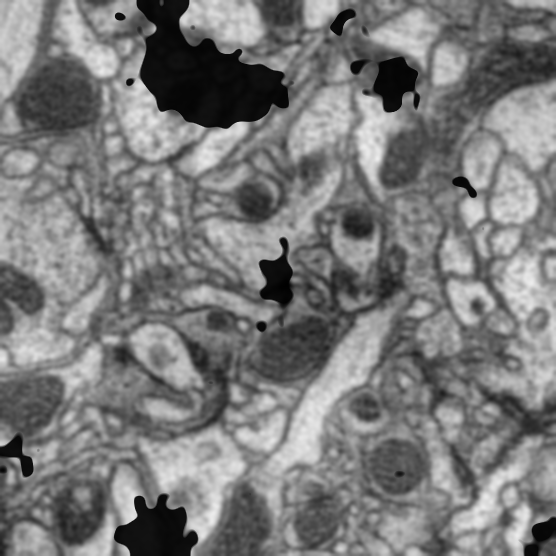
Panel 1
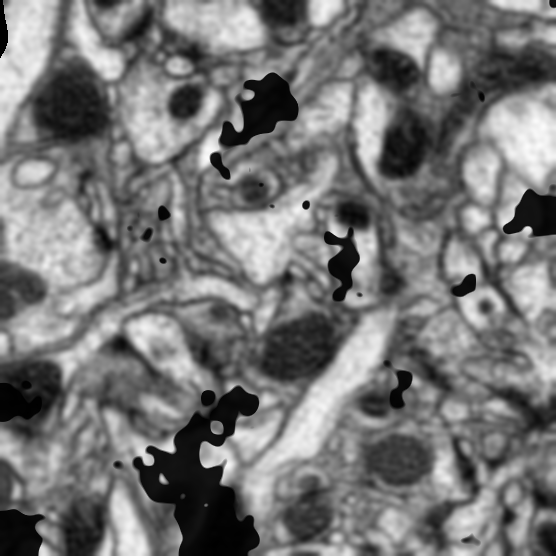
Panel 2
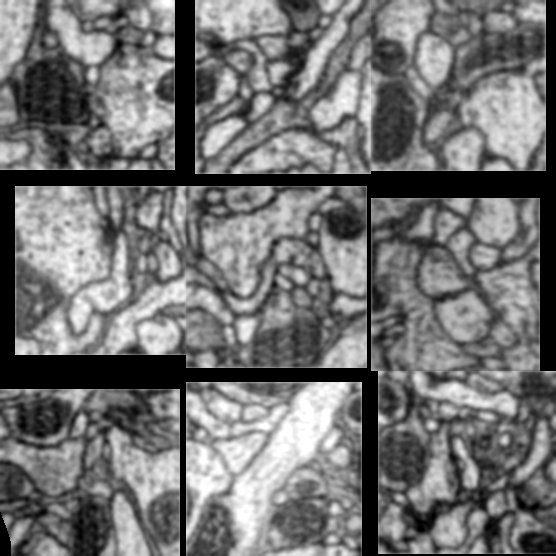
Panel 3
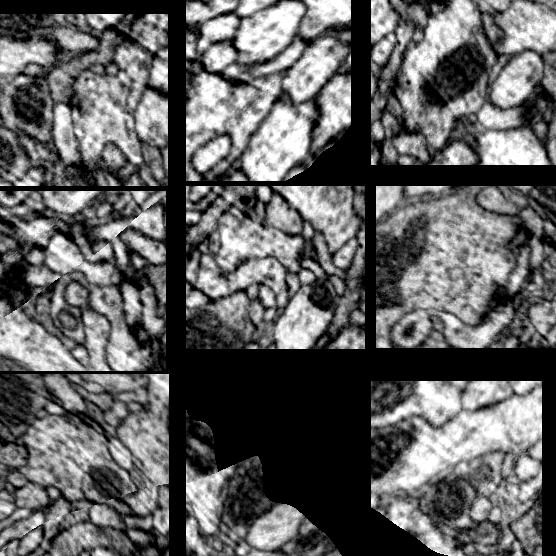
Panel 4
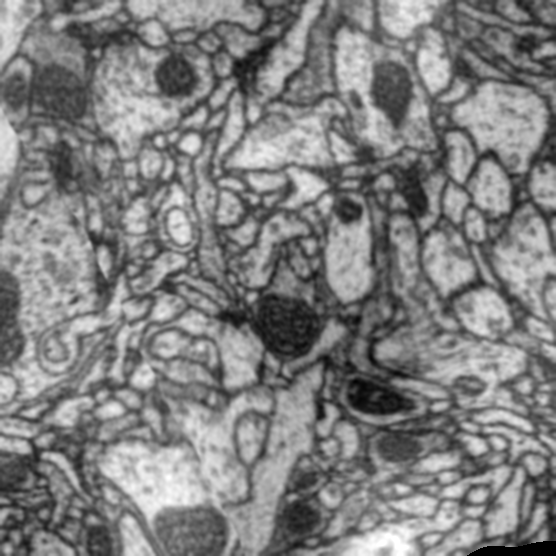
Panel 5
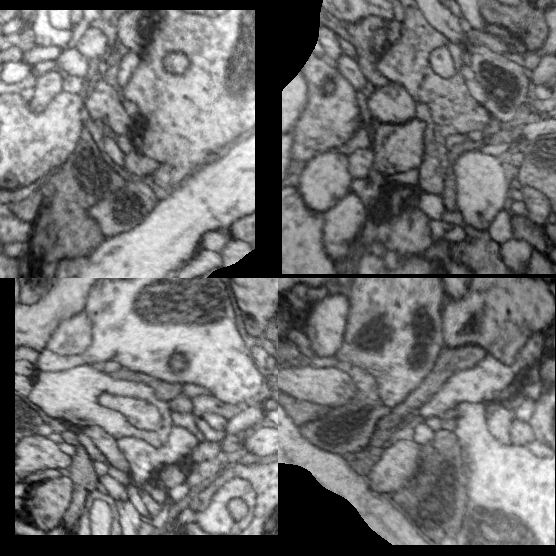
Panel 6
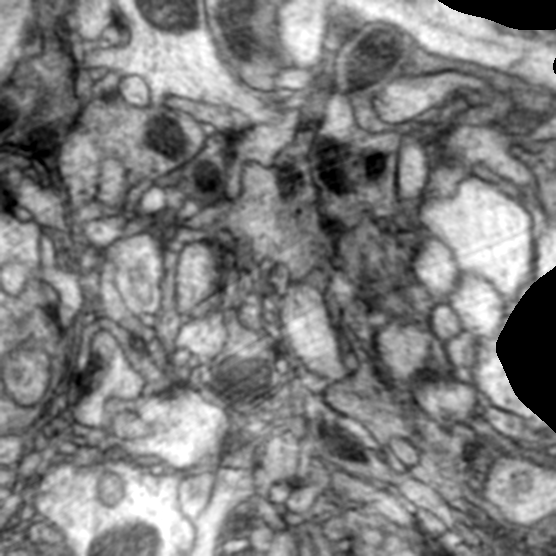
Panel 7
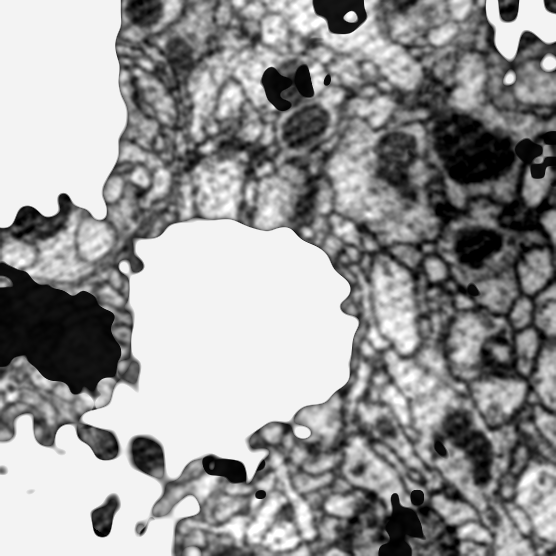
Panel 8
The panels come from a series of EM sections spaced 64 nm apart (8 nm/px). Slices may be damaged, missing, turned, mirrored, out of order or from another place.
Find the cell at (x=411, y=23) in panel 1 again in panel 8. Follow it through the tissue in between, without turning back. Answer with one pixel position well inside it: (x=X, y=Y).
(x=535, y=83)

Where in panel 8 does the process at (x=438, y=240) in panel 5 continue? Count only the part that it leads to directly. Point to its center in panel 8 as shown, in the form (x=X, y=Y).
(x=471, y=330)

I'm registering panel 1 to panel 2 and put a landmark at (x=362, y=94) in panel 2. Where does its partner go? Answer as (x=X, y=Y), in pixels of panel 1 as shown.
(x=360, y=99)

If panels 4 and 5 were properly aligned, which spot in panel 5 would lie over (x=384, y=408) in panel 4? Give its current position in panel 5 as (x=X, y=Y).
(x=214, y=548)

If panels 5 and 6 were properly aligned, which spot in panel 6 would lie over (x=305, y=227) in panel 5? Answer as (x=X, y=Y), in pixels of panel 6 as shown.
(x=523, y=223)

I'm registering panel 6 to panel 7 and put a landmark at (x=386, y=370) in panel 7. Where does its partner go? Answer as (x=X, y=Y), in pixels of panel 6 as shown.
(x=427, y=130)

